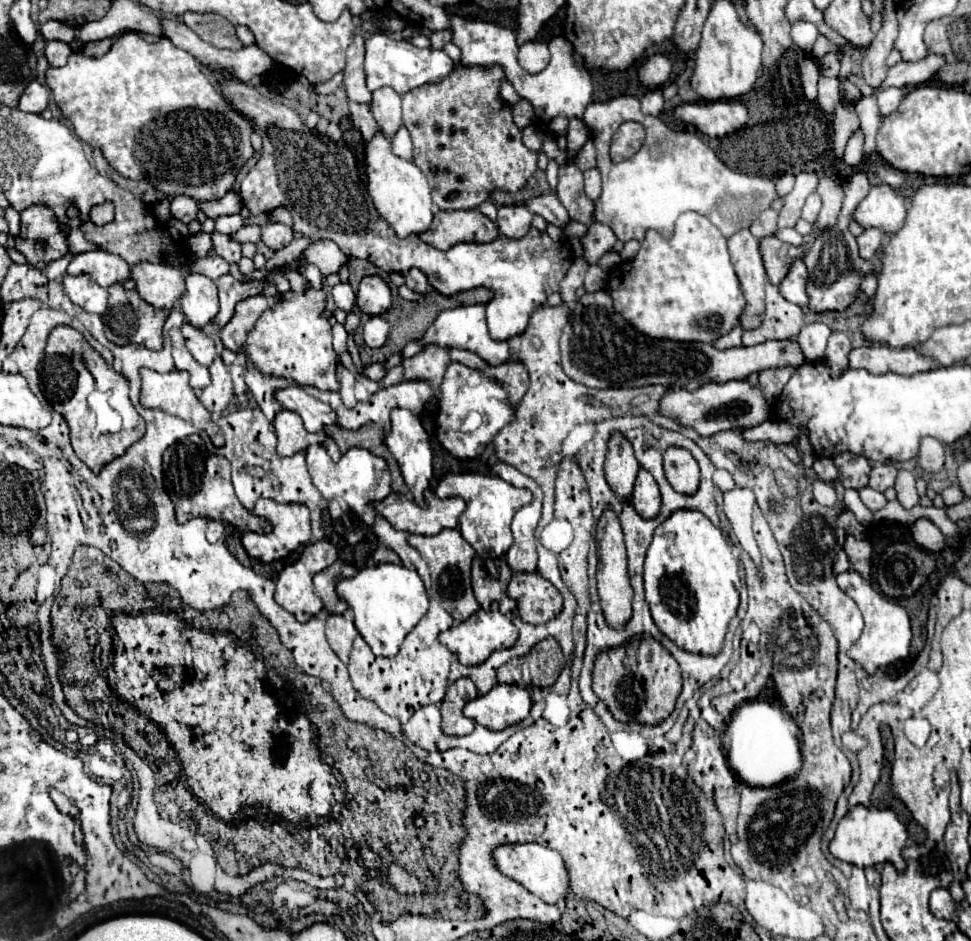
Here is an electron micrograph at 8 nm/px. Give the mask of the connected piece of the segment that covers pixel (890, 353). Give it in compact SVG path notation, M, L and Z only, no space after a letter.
M870 344L852 348L848 356L848 368L866 368L872 374L916 374L932 368L940 368L932 358L920 356L914 348L892 348L886 344Z

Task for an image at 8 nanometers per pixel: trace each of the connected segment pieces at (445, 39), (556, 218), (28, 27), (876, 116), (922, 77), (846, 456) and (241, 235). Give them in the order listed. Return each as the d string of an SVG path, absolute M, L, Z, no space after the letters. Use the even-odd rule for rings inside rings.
M438 30L438 32L434 32L432 36L430 36L430 40L432 40L432 46L430 48L434 48L434 50L440 50L440 48L444 48L444 44L448 44L450 40L452 40L452 32L450 30Z
M550 160L548 164L548 180L550 180L550 192L530 198L526 202L526 208L532 214L540 214L544 220L556 224L556 226L564 226L566 222L570 222L570 216L566 212L566 208L560 204L558 196L556 196L556 178L558 178L558 168L560 164L556 160Z
M10 14L10 20L12 20L16 32L20 34L20 38L22 38L26 44L34 44L38 32L36 32L36 26L34 26L30 14Z
M862 96L858 100L858 104L856 104L856 112L858 112L858 118L860 118L860 128L862 128L864 136L866 136L864 152L866 154L872 154L876 150L874 140L876 140L880 118L882 118L882 114L880 114L880 110L876 106L876 98L874 96L870 96L870 98Z
M930 54L926 60L920 62L898 62L888 70L888 80L884 86L898 86L898 84L922 84L930 80L942 66L942 56Z
M842 452L834 458L834 464L840 470L840 482L844 488L860 490L868 484L870 462L864 456L854 456L852 452Z
M244 226L236 232L236 240L238 242L258 242L260 240L260 226Z

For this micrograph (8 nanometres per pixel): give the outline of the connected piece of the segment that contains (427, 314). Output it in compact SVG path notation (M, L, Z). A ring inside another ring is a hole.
M474 288L474 290L460 292L460 294L456 294L456 296L442 296L442 294L438 294L438 292L428 292L428 294L426 294L422 300L418 300L418 302L408 302L408 300L396 296L392 308L390 308L388 312L382 314L382 317L390 326L388 344L386 344L386 346L382 346L382 348L378 348L378 350L370 350L370 348L364 344L364 340L362 340L361 326L359 327L358 332L356 332L356 336L354 336L356 346L358 346L358 352L360 352L360 358L362 358L362 366L370 366L370 364L374 364L374 362L384 362L384 360L388 360L392 354L400 352L410 340L418 340L418 338L422 338L424 332L426 332L426 328L436 320L438 312L448 310L448 308L456 308L456 306L488 304L490 298L492 298L492 292L490 292L488 288Z

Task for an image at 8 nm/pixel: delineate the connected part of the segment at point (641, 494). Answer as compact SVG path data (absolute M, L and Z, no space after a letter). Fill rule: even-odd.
M644 468L638 472L638 478L636 478L636 484L634 484L634 494L632 494L630 504L634 506L634 510L642 518L654 518L660 512L662 498L660 498L658 484L650 476L650 472L646 472Z

